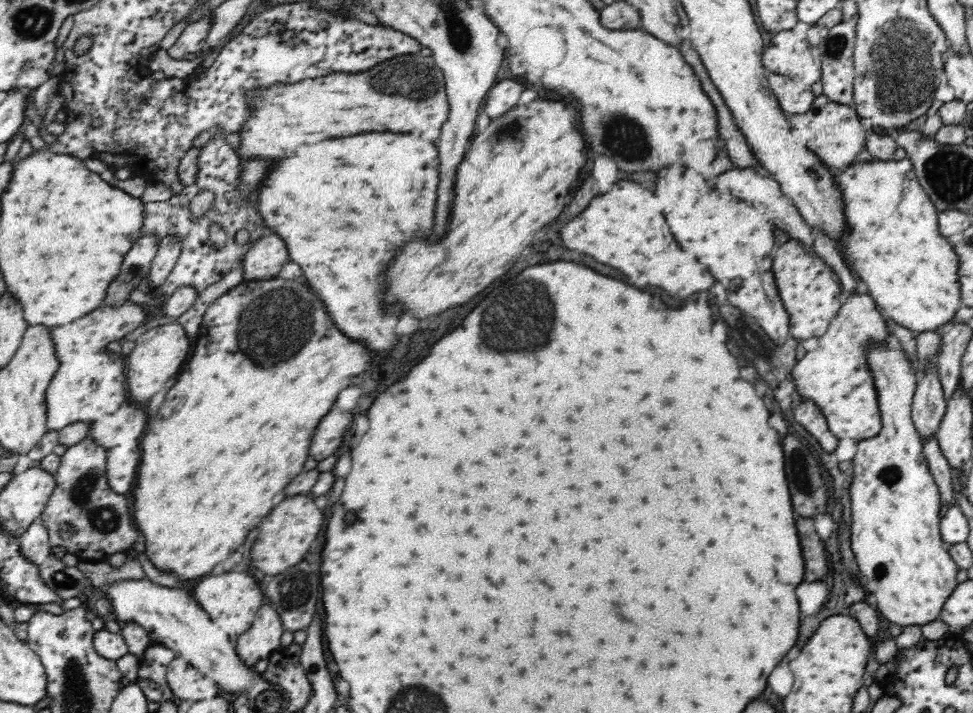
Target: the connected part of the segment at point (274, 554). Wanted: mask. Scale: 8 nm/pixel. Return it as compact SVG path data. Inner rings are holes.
M300 494L280 502L260 524L258 538L252 546L252 564L262 574L282 574L286 568L298 564L308 554L324 524L324 512L314 504L310 494Z

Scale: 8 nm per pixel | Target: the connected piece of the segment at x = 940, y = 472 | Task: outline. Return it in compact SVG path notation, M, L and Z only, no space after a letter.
M937 435L925 438L923 441L923 453L929 462L930 472L940 489L941 506L952 504L954 501L954 484L952 484L952 465L944 456Z

